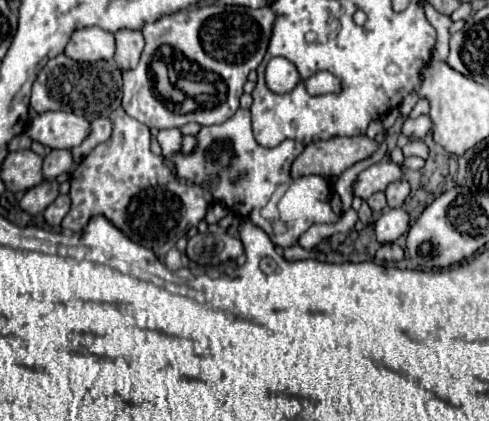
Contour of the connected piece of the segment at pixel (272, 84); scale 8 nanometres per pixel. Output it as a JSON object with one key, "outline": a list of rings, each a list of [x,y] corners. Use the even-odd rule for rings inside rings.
{"outline":[[[272,58],[266,66],[266,86],[277,94],[288,93],[300,82],[296,66],[286,58]]]}

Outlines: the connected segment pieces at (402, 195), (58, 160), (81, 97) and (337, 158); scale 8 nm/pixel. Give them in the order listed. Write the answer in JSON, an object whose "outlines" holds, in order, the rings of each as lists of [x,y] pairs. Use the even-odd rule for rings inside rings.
{"outlines":[[[[396,180],[396,182],[388,184],[384,194],[388,198],[388,206],[390,208],[398,208],[398,206],[404,204],[406,196],[410,194],[410,184],[408,184],[408,180]]],[[[52,150],[46,158],[44,158],[44,178],[52,180],[60,174],[68,174],[74,170],[74,158],[70,150]]],[[[58,54],[52,60],[48,60],[48,64],[38,72],[32,86],[30,106],[38,114],[46,110],[64,110],[64,112],[84,116],[86,120],[110,116],[112,110],[120,108],[120,96],[122,96],[120,80],[122,74],[112,62],[106,60],[98,60],[94,64],[76,62],[64,54]]],[[[334,136],[328,140],[316,140],[304,148],[304,152],[292,162],[290,174],[294,178],[318,174],[318,176],[340,176],[352,164],[372,156],[378,148],[376,140],[368,136]]]]}

